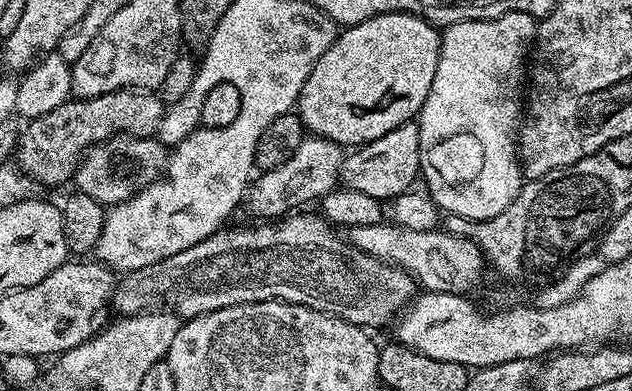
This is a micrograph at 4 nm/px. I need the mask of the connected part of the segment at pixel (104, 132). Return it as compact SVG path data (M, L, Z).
M123 89L91 99L71 97L64 105L52 109L52 113L29 120L26 128L21 128L16 148L17 166L43 188L69 184L79 161L91 147L114 135L151 138L156 134L163 112L161 98L150 89Z

